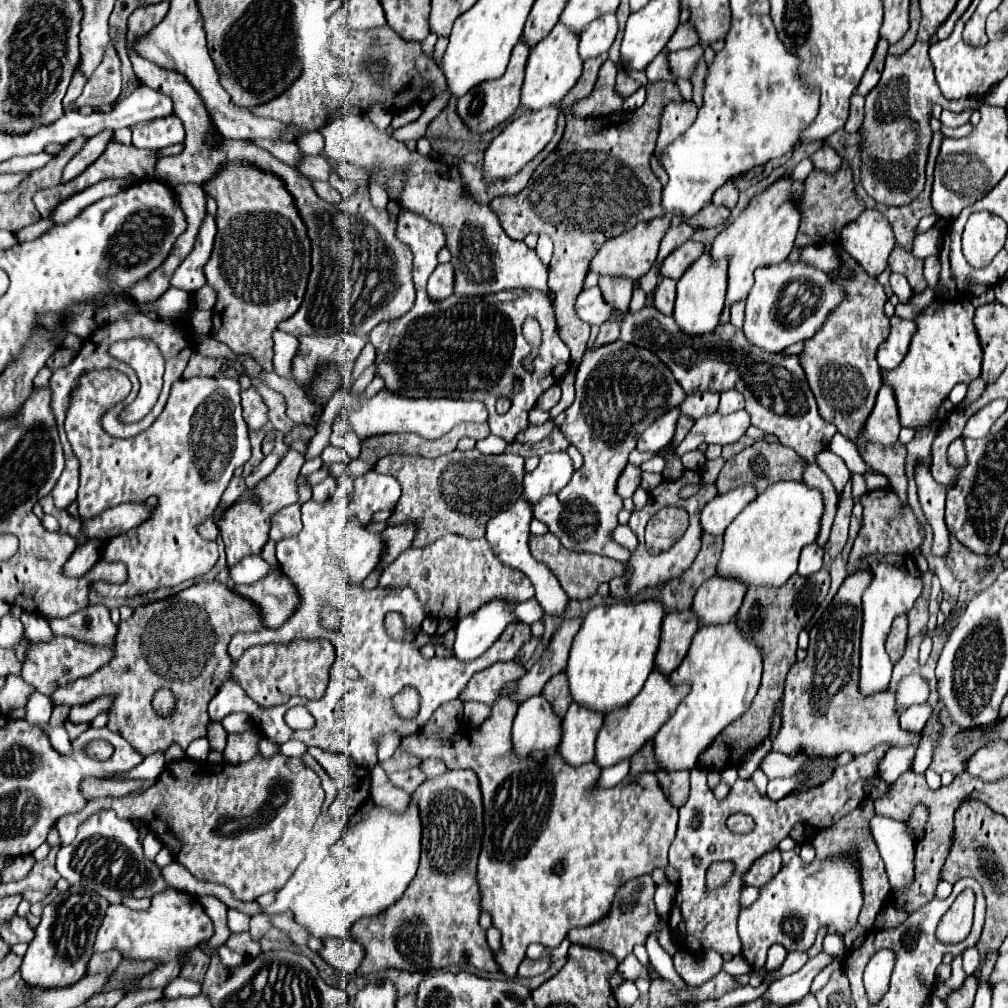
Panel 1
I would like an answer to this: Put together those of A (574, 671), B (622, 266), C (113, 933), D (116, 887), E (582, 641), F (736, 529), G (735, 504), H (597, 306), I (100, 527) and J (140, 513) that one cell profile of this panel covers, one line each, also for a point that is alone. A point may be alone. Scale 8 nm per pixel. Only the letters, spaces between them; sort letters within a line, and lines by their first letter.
A E
B
C
D
F
G
H
I J

